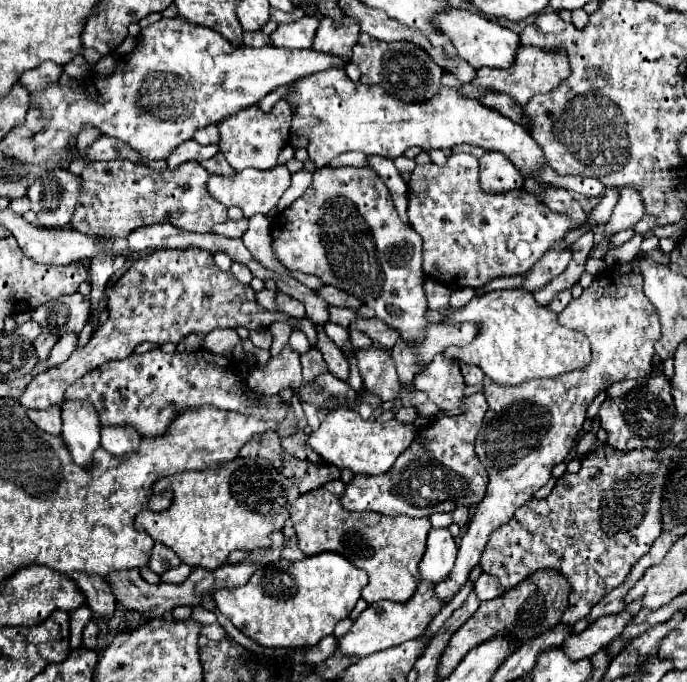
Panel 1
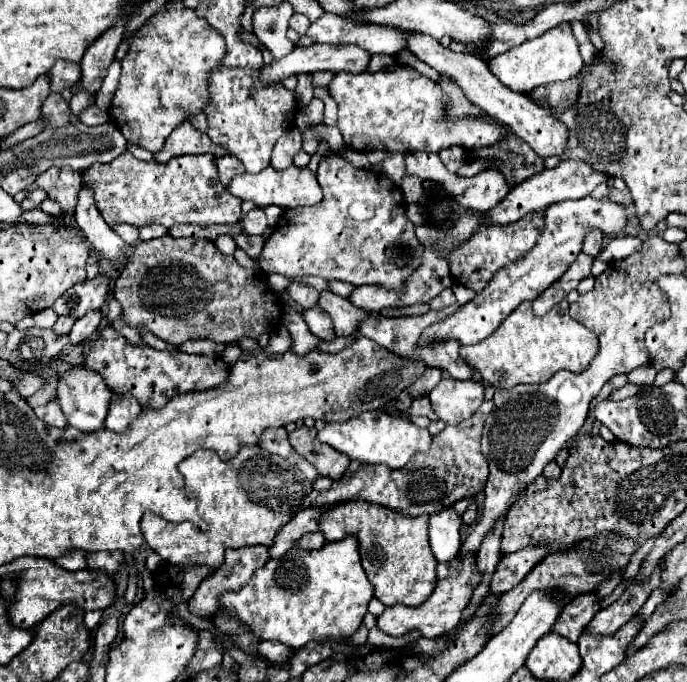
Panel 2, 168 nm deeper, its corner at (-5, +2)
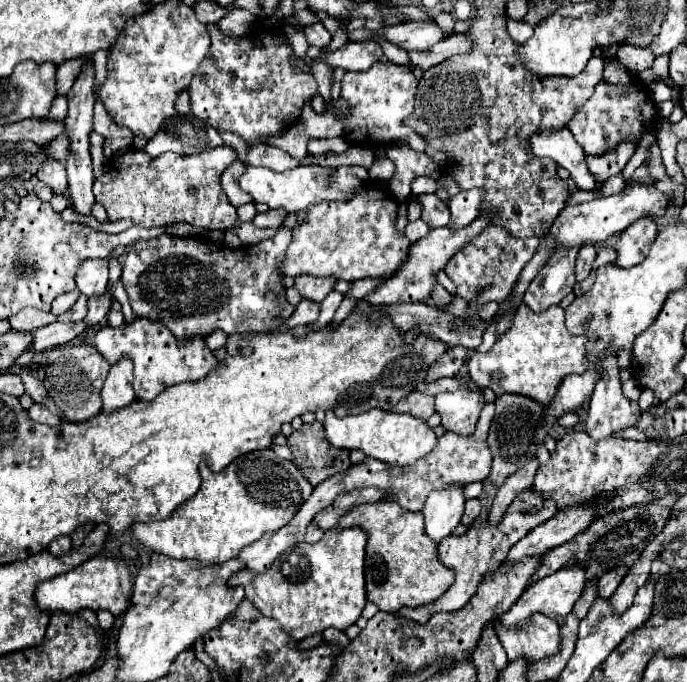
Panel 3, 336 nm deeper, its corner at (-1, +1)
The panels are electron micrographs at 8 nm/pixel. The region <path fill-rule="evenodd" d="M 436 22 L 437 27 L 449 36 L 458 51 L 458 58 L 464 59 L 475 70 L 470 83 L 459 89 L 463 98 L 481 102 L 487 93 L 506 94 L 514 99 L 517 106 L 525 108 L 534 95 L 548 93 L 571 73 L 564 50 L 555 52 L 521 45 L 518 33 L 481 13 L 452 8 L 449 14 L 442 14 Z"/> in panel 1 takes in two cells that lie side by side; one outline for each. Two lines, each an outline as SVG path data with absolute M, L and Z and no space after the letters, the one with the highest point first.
M452 8L449 14L442 14L436 22L437 27L449 36L451 44L458 51L458 58L464 59L474 70L482 67L509 70L517 62L517 53L521 46L519 34L502 26L497 20L467 9Z
M521 45L517 53L517 62L514 62L513 67L510 67L509 70L487 67L475 70L475 77L471 79L470 83L466 83L459 89L459 94L462 94L463 98L473 99L475 102L481 102L487 93L506 94L507 97L514 99L517 106L525 108L534 95L548 93L570 73L571 69L564 50L555 52Z

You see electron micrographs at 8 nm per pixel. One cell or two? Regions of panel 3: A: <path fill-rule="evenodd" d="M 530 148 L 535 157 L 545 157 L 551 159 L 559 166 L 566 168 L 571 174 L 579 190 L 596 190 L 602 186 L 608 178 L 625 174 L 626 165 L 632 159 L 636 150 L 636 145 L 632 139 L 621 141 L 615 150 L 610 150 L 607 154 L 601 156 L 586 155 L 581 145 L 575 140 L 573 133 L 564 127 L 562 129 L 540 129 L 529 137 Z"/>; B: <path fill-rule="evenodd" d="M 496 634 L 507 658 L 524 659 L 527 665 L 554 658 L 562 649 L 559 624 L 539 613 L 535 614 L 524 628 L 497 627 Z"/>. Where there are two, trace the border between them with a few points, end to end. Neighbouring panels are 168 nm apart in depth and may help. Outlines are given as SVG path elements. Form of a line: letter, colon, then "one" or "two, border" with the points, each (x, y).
A: two, border (586, 155), (585, 163), (588, 171), (601, 183)
B: one

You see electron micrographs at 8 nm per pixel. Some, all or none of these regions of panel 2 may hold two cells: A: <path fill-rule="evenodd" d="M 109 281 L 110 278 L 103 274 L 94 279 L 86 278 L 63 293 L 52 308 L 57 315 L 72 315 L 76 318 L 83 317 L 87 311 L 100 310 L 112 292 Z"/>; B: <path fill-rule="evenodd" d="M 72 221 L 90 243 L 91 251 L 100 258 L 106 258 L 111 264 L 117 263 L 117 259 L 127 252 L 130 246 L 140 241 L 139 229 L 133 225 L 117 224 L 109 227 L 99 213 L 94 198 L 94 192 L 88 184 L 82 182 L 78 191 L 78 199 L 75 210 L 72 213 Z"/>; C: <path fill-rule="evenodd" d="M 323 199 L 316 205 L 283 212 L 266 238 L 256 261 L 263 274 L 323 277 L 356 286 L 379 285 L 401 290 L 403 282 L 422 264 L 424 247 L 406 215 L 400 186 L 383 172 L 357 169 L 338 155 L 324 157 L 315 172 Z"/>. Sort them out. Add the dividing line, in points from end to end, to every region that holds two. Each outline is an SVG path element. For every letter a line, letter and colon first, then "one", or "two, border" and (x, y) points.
A: one
B: two, border (110, 228), (120, 237), (129, 246)
C: one

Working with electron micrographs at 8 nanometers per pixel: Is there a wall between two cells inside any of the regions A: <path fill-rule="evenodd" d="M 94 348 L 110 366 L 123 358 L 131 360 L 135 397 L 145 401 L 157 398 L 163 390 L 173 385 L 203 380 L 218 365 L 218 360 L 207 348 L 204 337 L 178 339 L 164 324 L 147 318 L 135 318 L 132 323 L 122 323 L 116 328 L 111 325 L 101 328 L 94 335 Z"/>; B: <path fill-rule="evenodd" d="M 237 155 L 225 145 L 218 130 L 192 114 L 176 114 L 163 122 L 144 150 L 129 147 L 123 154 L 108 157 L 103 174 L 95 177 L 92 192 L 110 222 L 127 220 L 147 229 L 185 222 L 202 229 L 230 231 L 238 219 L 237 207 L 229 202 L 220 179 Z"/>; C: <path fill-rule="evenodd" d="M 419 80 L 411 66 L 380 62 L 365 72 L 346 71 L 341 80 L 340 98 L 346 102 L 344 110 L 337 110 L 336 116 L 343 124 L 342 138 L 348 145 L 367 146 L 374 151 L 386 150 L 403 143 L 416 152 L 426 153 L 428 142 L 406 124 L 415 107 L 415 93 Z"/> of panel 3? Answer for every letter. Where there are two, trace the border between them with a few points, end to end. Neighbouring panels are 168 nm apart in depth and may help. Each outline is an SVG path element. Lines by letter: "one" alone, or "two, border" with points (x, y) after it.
A: one
B: two, border (224, 145), (192, 154), (167, 151), (155, 157), (143, 151)
C: one

